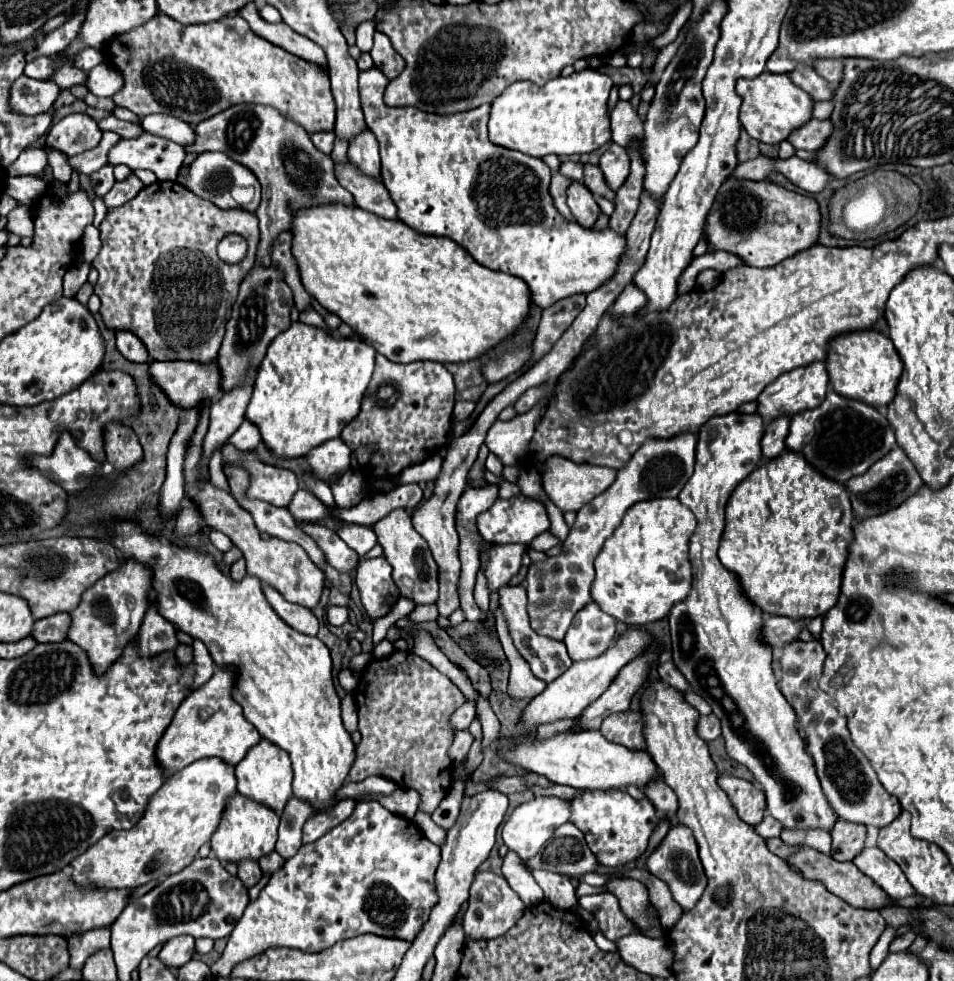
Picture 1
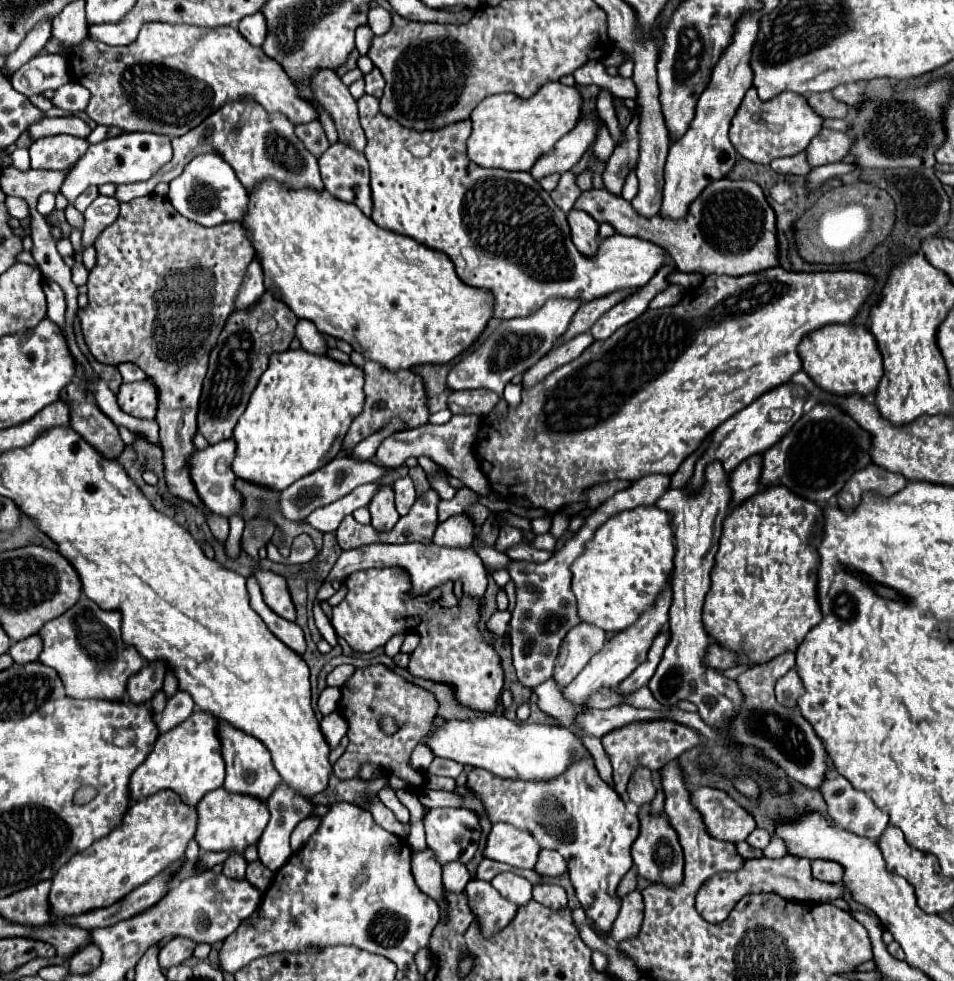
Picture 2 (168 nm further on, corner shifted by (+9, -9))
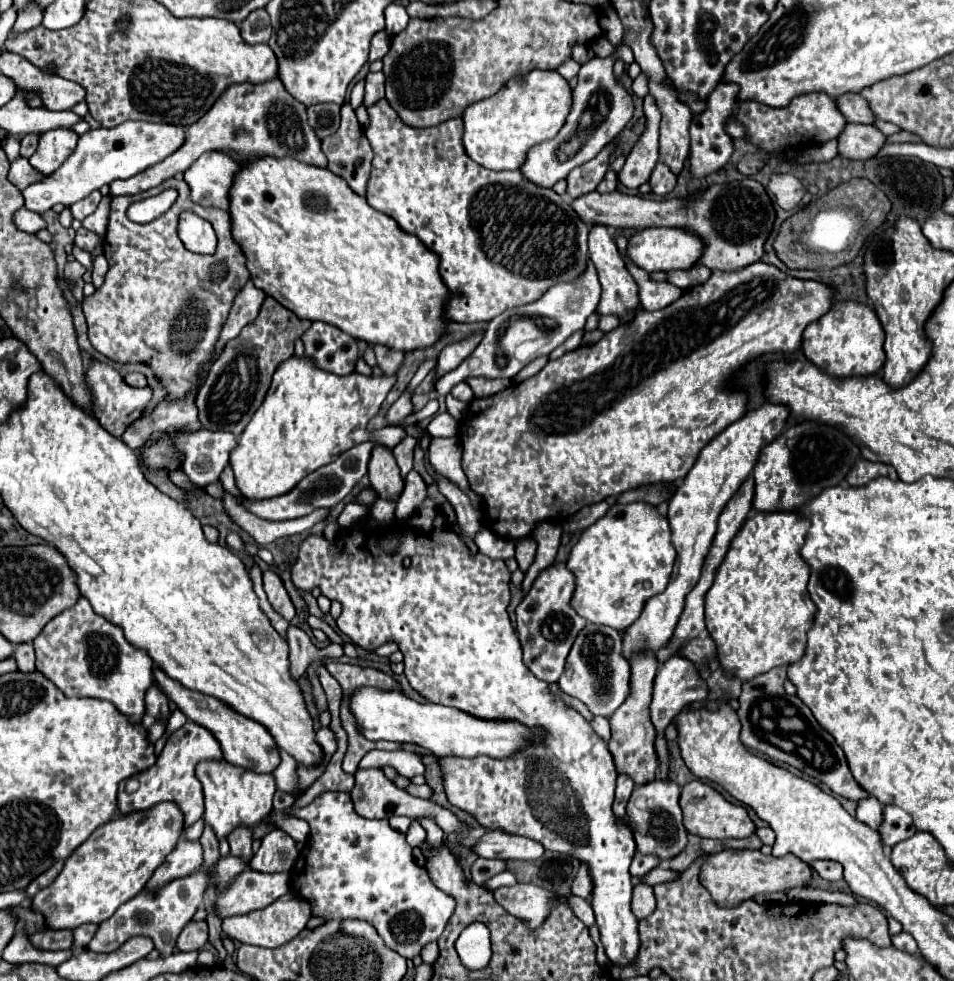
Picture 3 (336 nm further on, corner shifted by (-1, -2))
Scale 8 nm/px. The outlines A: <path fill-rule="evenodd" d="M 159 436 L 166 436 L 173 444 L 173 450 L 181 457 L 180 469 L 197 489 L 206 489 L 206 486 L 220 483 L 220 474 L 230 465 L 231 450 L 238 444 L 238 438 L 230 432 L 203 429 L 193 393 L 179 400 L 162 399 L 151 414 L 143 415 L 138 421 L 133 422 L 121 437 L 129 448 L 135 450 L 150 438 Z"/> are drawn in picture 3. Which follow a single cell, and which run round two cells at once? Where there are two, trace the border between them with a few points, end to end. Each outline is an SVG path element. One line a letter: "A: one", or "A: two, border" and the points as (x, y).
A: two, border (202, 429), (200, 428), (196, 431), (169, 429), (163, 435)

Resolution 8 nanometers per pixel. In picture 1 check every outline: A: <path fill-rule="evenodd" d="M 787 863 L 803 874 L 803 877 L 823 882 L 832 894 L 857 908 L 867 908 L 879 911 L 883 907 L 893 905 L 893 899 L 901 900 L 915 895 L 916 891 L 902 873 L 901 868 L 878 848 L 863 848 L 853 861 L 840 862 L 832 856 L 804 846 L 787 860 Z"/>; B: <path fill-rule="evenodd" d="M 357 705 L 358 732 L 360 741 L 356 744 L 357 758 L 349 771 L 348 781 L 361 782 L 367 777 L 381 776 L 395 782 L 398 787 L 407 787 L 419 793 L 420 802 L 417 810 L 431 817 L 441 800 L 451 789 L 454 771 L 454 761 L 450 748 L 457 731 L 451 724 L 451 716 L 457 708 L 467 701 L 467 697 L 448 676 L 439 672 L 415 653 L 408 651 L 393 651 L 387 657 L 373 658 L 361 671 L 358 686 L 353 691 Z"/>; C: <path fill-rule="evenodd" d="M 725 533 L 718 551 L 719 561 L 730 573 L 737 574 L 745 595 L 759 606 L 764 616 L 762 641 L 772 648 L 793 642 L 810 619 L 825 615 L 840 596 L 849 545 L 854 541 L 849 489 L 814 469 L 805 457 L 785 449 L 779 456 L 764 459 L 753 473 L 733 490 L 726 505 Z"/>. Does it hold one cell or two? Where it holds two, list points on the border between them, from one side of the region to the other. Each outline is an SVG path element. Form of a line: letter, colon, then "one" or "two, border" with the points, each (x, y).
A: two, border (852, 861), (862, 873), (866, 874), (892, 899)
B: one
C: two, border (770, 615), (781, 614), (792, 618), (803, 617), (809, 619)

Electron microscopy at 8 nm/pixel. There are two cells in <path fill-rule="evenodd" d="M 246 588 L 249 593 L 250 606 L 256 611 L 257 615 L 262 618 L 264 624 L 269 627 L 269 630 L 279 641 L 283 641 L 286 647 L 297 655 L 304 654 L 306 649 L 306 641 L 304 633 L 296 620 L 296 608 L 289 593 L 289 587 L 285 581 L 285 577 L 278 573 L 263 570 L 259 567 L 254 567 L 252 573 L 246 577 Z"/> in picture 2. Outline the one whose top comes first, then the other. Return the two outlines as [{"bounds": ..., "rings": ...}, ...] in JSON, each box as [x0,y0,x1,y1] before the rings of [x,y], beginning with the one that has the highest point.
[{"bounds":[252,567,296,622],"rings":[[[254,567],[252,573],[260,584],[264,604],[286,621],[295,622],[296,608],[289,593],[285,577],[278,573]]]},{"bounds":[246,573,307,656],"rings":[[[253,573],[249,574],[246,578],[246,588],[249,593],[252,609],[262,618],[264,624],[269,627],[271,633],[279,641],[283,641],[284,645],[290,648],[291,651],[302,656],[307,646],[301,627],[295,622],[286,621],[286,619],[281,618],[268,605],[264,604],[260,584]]]}]

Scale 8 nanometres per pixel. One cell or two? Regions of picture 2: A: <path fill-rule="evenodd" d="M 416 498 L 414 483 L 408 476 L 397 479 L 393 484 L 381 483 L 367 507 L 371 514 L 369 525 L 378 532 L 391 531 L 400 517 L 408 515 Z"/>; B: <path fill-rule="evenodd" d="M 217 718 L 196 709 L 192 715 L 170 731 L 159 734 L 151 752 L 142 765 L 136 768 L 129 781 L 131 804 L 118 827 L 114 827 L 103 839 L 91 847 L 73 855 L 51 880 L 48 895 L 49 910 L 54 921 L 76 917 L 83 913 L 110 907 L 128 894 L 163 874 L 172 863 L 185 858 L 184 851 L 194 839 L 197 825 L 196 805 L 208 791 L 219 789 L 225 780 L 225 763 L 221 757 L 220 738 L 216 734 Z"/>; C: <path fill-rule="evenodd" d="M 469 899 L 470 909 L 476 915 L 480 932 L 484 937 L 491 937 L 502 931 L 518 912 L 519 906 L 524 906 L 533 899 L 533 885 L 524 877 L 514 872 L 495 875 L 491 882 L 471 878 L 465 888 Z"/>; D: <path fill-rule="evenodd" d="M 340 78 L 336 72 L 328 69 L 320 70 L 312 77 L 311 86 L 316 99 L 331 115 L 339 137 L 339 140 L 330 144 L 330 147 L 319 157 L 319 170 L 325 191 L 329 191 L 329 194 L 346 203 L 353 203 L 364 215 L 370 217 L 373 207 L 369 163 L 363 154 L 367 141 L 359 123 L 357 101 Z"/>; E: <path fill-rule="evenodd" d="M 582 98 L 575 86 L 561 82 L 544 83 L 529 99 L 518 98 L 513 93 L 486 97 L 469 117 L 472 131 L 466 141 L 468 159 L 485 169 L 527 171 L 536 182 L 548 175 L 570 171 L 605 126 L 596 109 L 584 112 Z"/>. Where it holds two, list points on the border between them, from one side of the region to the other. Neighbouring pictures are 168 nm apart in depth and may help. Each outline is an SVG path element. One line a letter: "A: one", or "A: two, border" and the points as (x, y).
A: two, border (393, 484), (395, 510), (400, 516)
B: two, border (131, 804), (159, 790), (168, 789), (175, 792), (185, 804), (194, 807)
C: two, border (491, 882), (503, 896), (518, 906)
D: two, border (339, 139), (341, 142), (362, 152)
E: two, border (583, 111), (578, 115), (575, 125), (550, 150), (542, 154), (535, 161), (529, 172)

